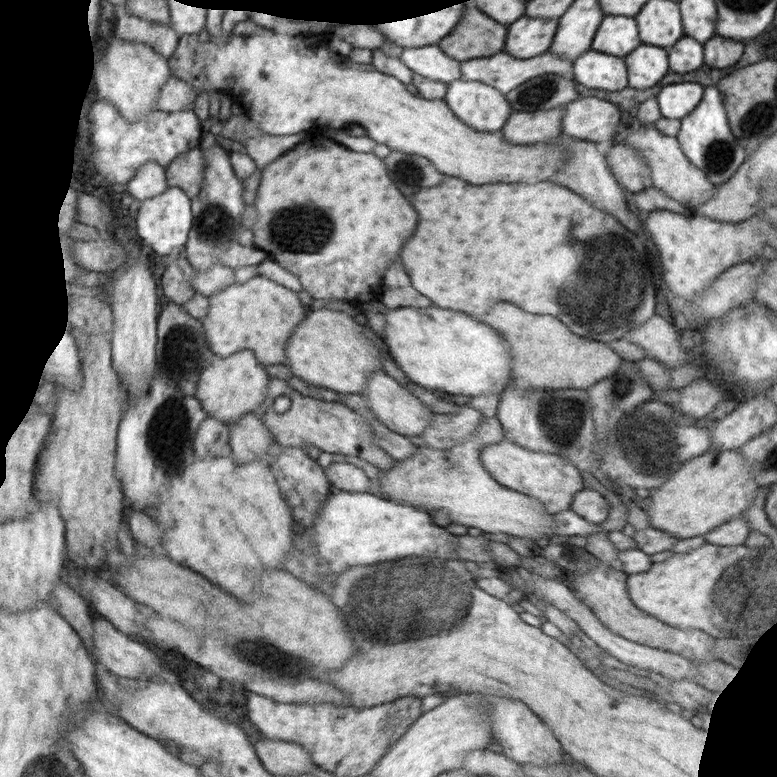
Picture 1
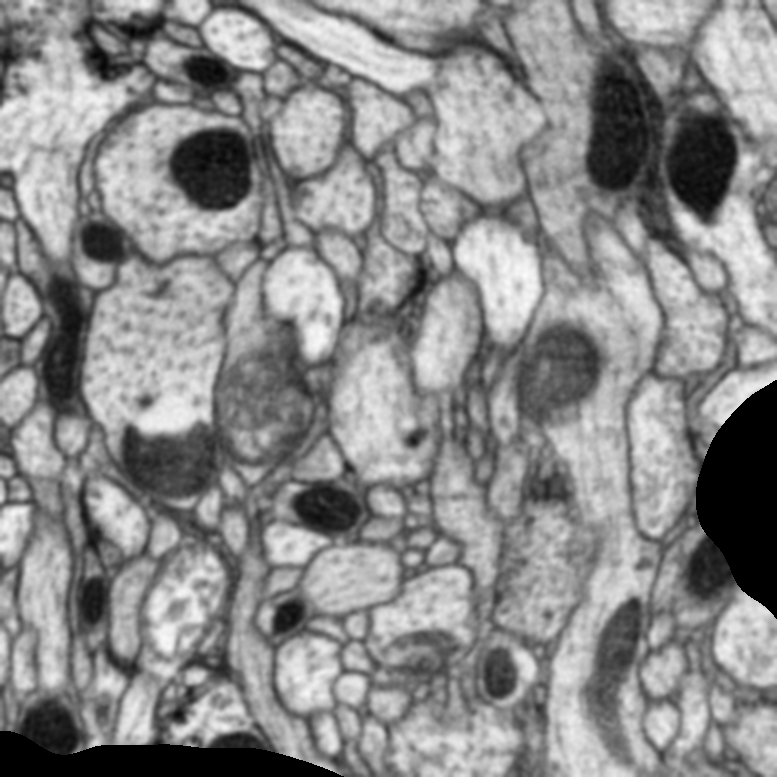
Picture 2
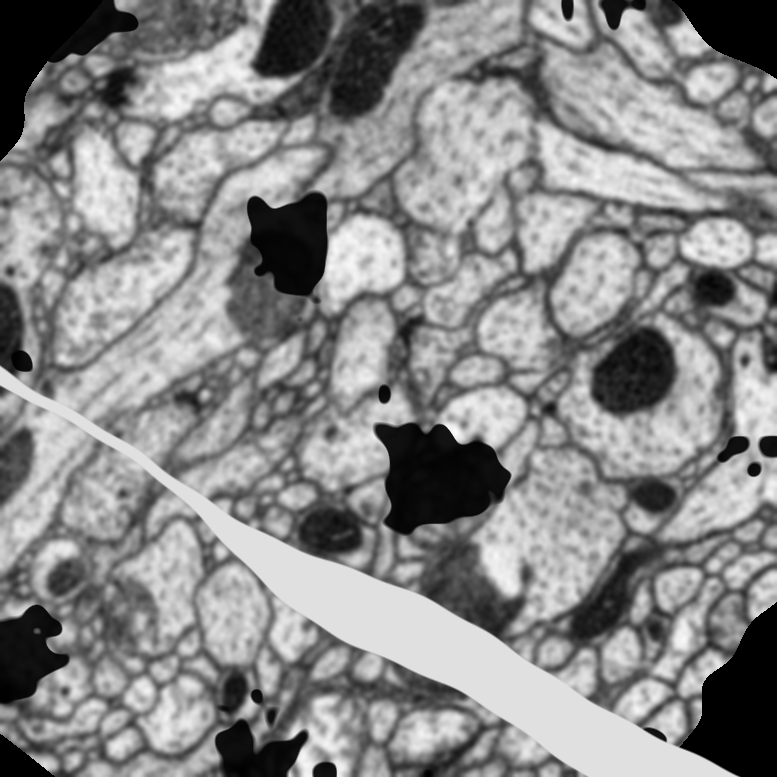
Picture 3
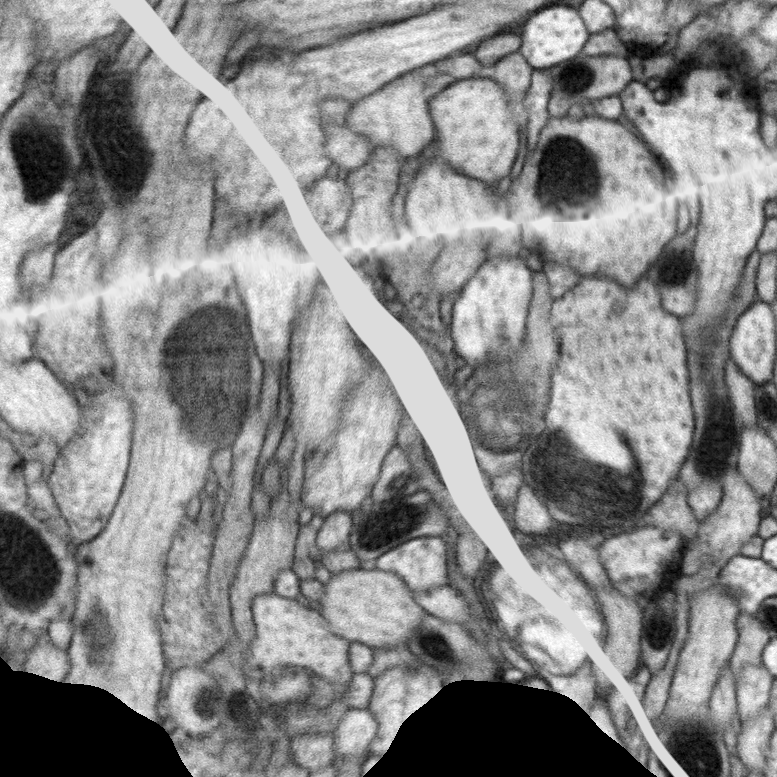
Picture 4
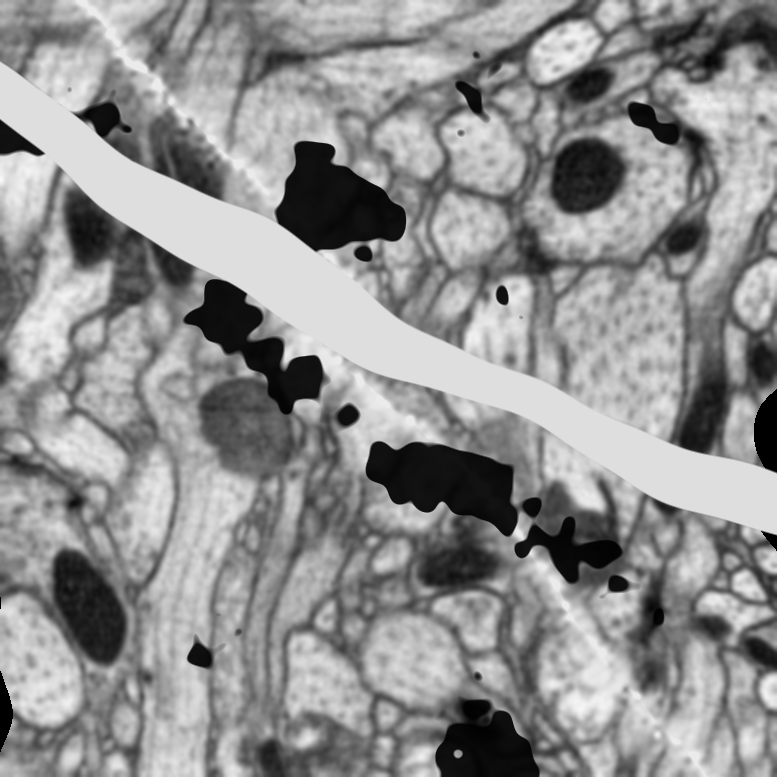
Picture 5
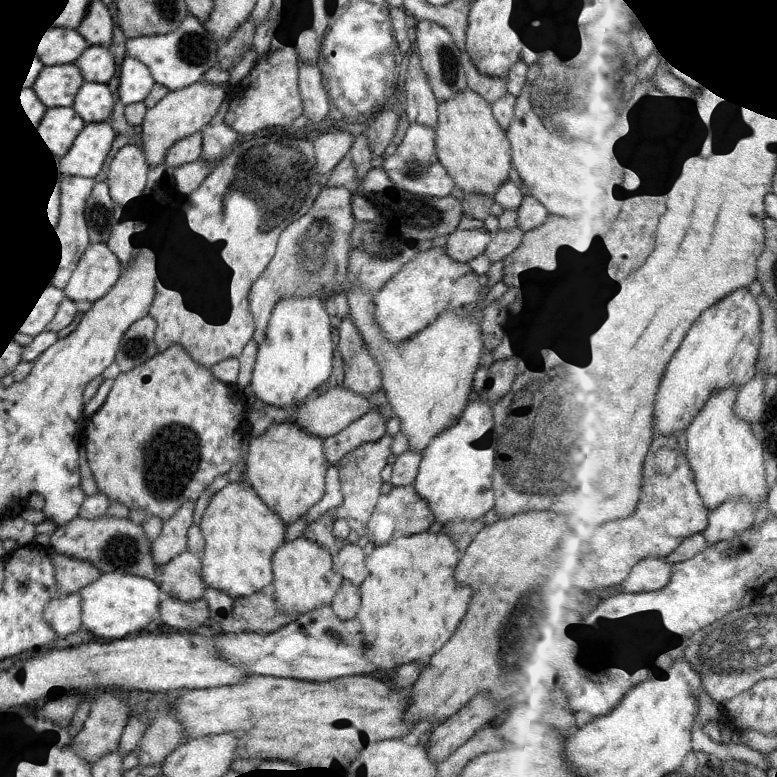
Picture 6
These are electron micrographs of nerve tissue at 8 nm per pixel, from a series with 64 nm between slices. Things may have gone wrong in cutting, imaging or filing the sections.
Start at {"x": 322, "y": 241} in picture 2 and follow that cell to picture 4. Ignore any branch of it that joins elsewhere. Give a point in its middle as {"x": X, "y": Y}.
{"x": 454, "y": 266}

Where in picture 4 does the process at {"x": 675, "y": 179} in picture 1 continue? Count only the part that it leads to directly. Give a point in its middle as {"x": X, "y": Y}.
{"x": 722, "y": 534}

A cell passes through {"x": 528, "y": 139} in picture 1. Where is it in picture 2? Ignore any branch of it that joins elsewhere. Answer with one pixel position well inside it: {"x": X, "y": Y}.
{"x": 32, "y": 345}

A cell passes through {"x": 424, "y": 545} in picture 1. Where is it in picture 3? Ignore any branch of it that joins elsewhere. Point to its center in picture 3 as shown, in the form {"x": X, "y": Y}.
{"x": 367, "y": 253}

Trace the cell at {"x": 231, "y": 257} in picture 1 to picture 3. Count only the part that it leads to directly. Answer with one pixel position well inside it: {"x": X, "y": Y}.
{"x": 667, "y": 281}

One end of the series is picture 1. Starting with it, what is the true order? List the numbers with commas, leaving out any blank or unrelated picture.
1, 6, 5, 4, 3, 2

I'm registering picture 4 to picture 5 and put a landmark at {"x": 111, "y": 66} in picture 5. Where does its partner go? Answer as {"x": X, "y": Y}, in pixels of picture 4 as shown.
{"x": 29, "y": 73}

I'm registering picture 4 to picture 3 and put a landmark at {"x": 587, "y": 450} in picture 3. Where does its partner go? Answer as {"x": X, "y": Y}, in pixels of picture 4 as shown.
{"x": 597, "y": 268}

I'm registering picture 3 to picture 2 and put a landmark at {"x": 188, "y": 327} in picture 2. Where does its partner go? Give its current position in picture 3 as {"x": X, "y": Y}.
{"x": 545, "y": 496}

